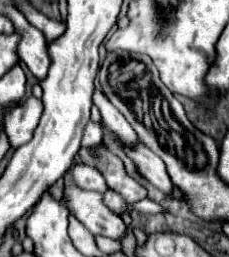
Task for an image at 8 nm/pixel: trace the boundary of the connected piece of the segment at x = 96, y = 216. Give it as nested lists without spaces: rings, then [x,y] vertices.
[[[68,172],[64,174],[64,186],[66,186],[64,194],[68,198],[68,208],[94,236],[108,236],[116,240],[122,240],[126,236],[128,226],[118,214],[114,214],[108,206],[104,206],[100,192],[78,188]]]

